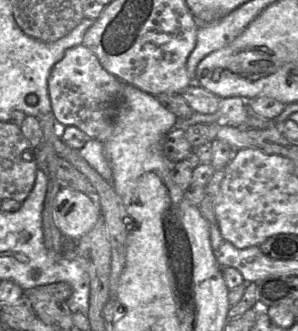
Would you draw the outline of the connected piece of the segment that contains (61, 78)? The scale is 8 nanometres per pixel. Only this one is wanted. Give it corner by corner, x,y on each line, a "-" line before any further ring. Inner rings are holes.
80,44
69,48
54,65
48,78
52,116
59,127
76,126
88,139
103,142
113,132
114,107
120,98
123,83
107,72
86,46

